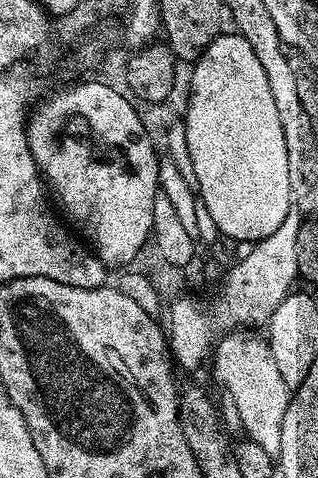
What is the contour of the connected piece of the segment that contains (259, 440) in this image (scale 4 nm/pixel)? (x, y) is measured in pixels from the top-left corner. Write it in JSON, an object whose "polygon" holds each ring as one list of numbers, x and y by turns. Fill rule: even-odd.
{"polygon":[[230,331,227,337,219,336,212,350,214,377,230,396,230,405,242,424,245,440,256,443,270,457,277,458,280,451,280,427,284,427,284,411,292,396,276,368,270,342,265,336,257,337,254,331]]}

